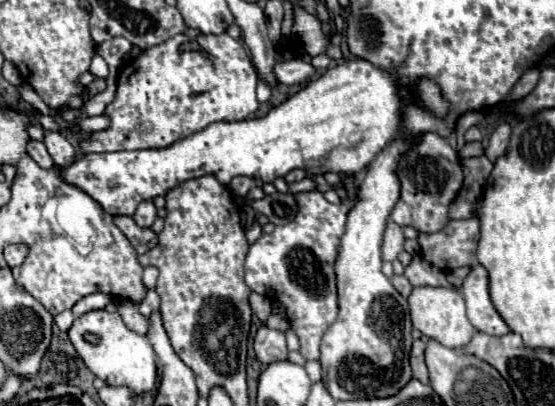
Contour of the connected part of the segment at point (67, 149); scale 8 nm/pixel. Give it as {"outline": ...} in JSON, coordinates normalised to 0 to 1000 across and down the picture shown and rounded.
{"outline":[[[81,320],[77,355],[85,360],[85,369],[88,369],[99,409],[117,414],[121,404],[128,404],[128,394],[135,394],[135,369],[132,369],[132,360],[121,350],[121,340],[110,325]]]}

